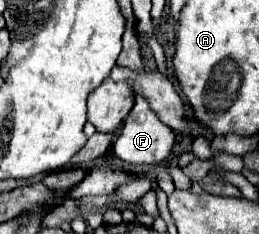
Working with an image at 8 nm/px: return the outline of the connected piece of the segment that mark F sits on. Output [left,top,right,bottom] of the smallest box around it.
[114,95,174,165]

